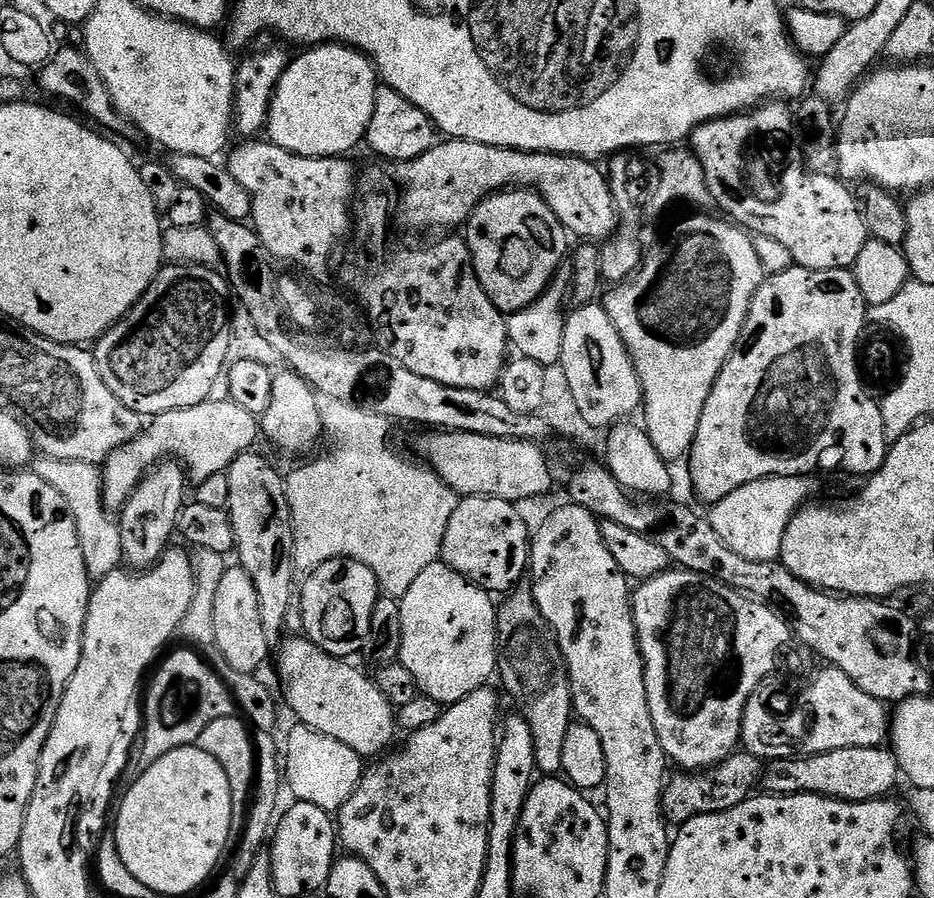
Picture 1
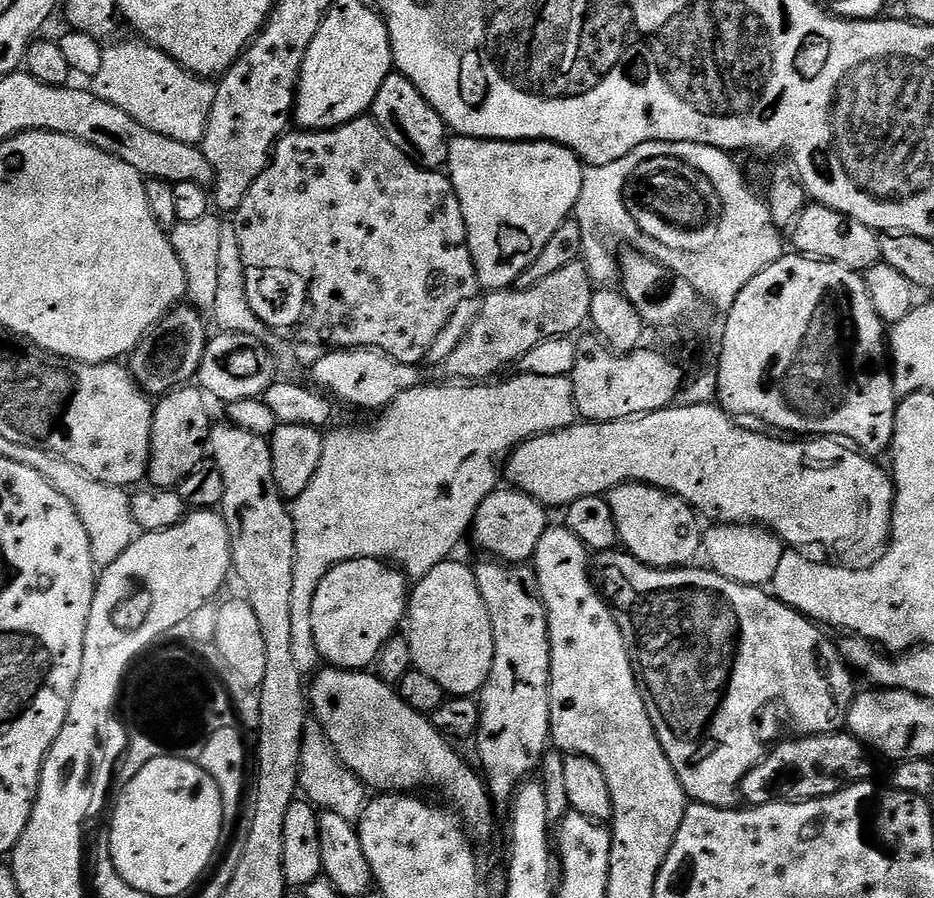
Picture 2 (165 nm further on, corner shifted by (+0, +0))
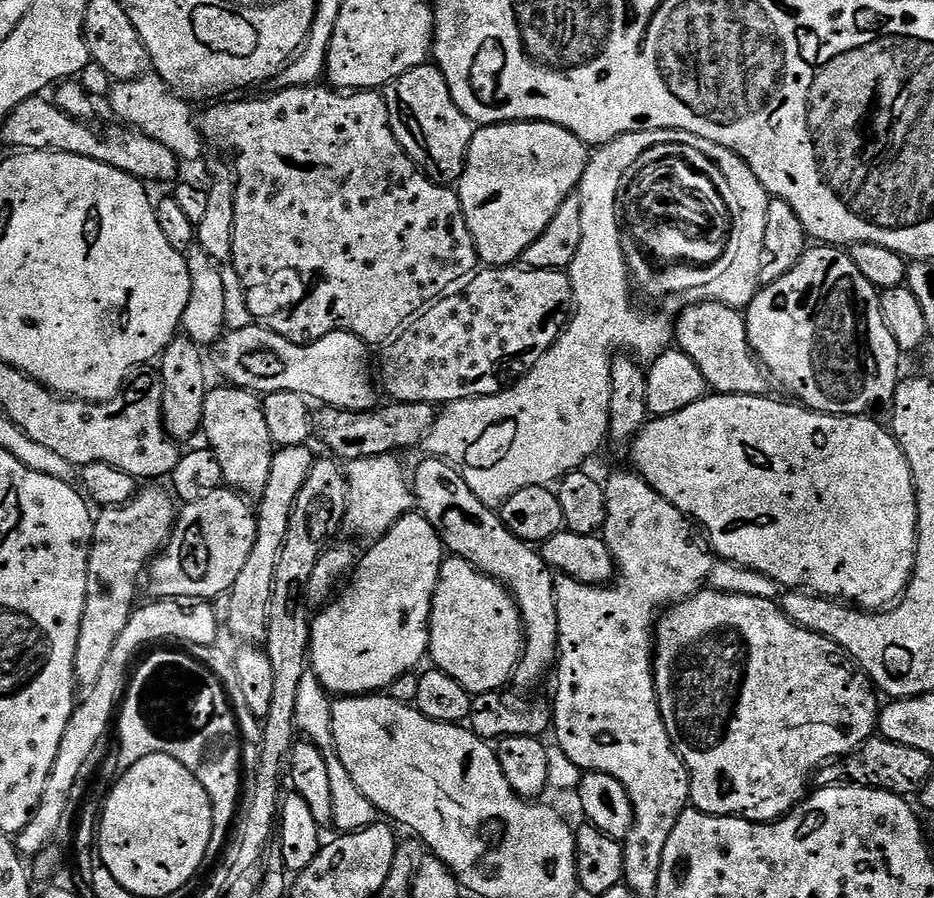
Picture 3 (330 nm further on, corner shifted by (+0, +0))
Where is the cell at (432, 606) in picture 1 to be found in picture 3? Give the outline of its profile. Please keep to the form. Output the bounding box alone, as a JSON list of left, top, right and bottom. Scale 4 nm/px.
[428,555,524,696]

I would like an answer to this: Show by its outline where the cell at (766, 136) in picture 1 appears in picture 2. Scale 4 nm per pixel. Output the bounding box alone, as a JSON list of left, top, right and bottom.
[790,203,881,274]

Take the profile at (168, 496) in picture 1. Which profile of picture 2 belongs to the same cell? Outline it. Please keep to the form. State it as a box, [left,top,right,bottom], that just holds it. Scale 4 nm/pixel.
[147,386,214,489]

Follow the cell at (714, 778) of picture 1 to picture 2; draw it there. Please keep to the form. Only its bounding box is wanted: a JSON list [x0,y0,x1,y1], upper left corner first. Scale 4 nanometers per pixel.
[740,731,881,808]

